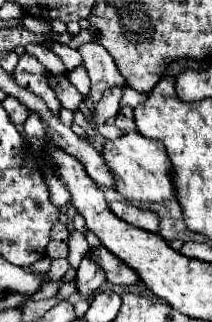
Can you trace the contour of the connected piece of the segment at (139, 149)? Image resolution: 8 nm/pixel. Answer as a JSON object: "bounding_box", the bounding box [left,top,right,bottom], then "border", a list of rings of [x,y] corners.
{"bounding_box":[104,131,176,203],"border":[[[130,131],[120,139],[108,141],[104,145],[104,161],[116,177],[118,193],[128,201],[146,201],[146,203],[166,203],[176,197],[176,187],[172,179],[170,159],[156,139],[146,139],[138,135],[138,131]]]}

